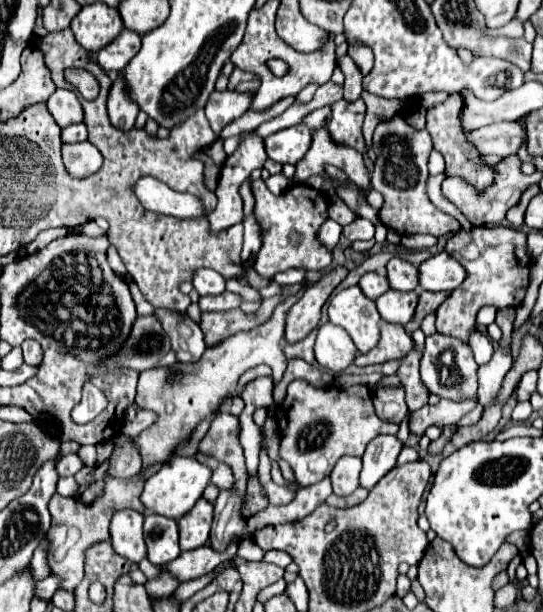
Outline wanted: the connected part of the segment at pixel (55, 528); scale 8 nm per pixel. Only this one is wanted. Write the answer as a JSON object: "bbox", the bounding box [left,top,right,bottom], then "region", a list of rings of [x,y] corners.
{"bbox":[47,474,145,590],"region":[[[141,474],[131,478],[131,480],[111,480],[105,478],[105,494],[95,500],[91,506],[81,504],[77,498],[65,498],[59,494],[53,494],[49,502],[49,512],[51,512],[51,528],[47,532],[49,538],[49,566],[51,572],[61,578],[61,588],[63,590],[73,590],[81,578],[83,578],[83,554],[87,546],[93,546],[93,542],[103,542],[109,538],[109,522],[115,510],[123,508],[133,508],[145,512],[139,496],[143,490],[143,480]]]}

